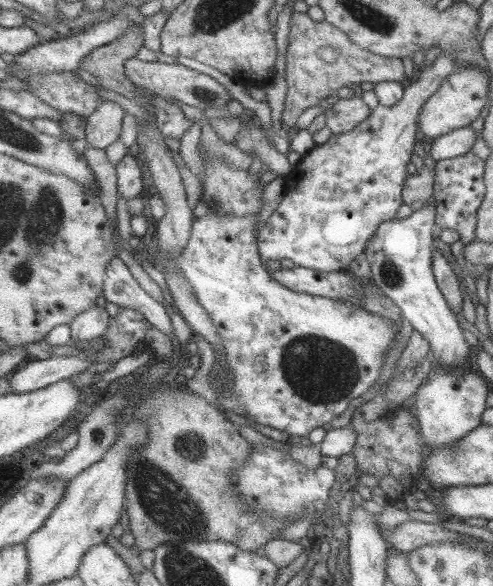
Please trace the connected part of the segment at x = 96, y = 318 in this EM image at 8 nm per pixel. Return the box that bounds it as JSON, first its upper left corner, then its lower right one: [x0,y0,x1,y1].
[70,306,111,346]

